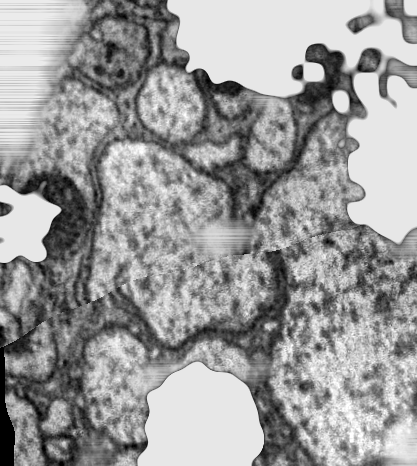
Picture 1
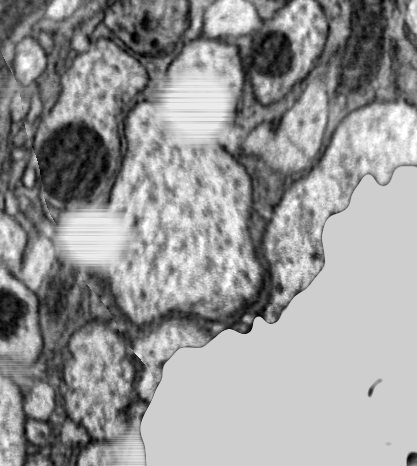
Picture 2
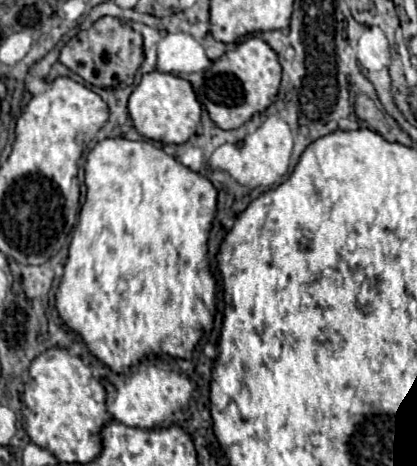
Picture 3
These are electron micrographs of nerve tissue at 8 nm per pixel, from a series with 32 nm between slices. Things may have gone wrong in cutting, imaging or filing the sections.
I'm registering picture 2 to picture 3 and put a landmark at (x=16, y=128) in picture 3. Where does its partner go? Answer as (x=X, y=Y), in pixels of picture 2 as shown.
(x=60, y=82)

